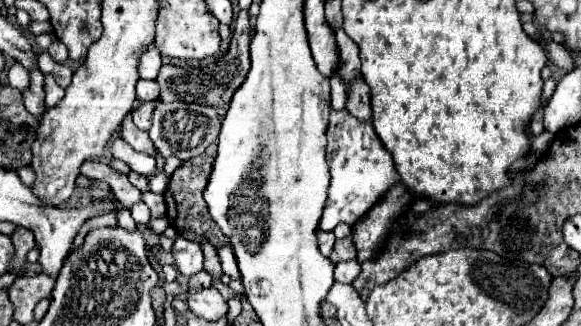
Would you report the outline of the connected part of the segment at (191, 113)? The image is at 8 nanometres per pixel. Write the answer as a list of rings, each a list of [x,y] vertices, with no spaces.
[[[162,101],[162,111],[154,111],[154,125],[150,127],[148,133],[162,157],[176,155],[178,159],[186,161],[196,155],[202,155],[206,147],[218,139],[220,123],[222,123],[220,113],[212,105],[186,103],[186,101],[172,101],[172,103]]]

